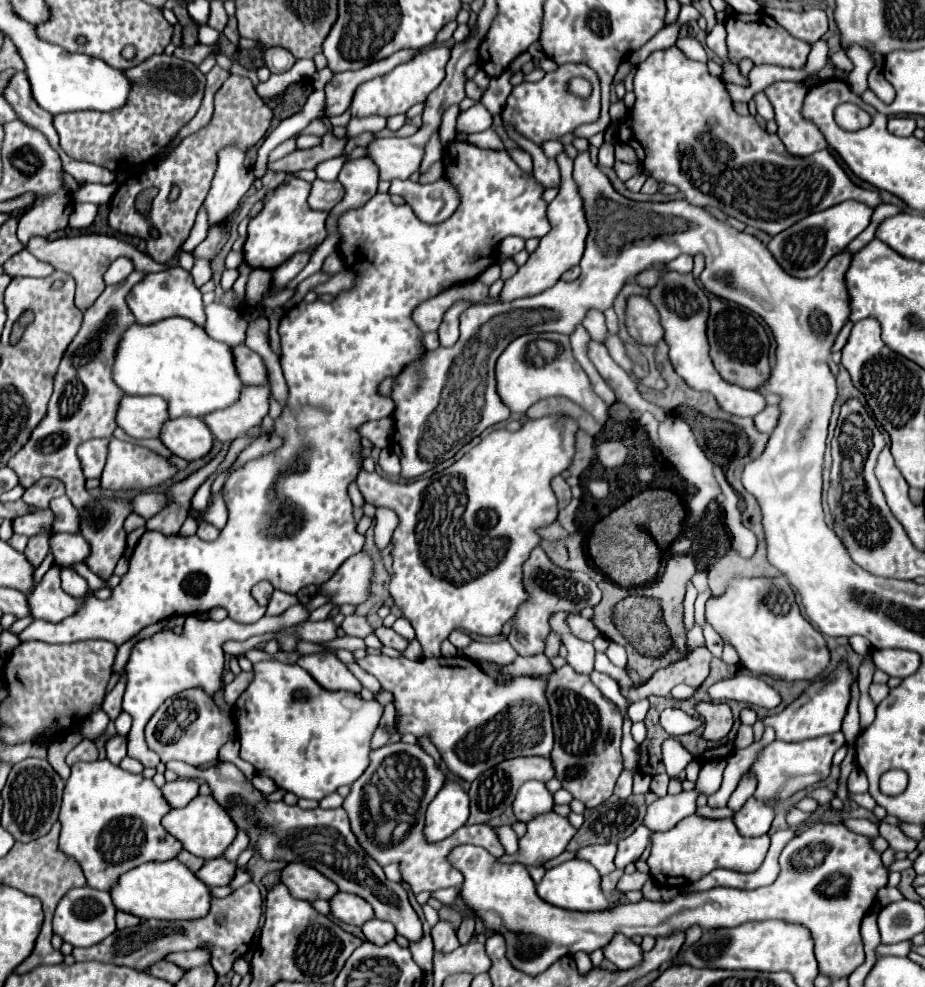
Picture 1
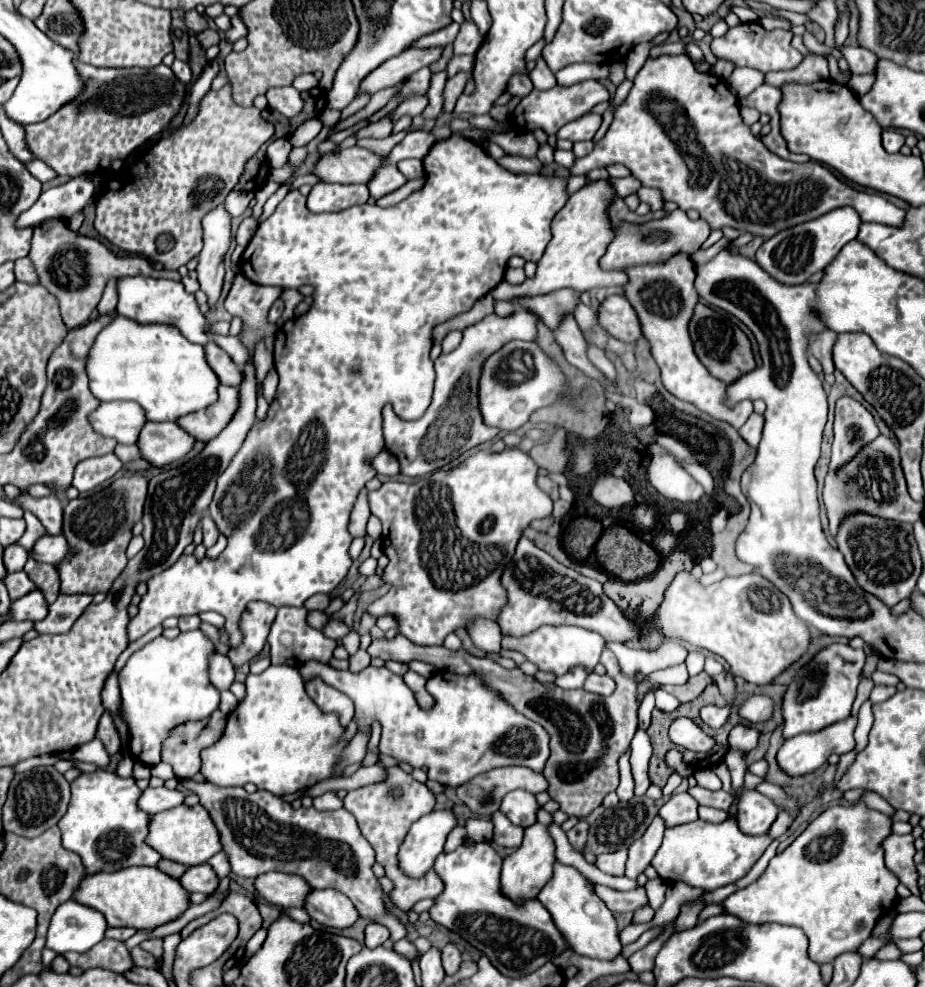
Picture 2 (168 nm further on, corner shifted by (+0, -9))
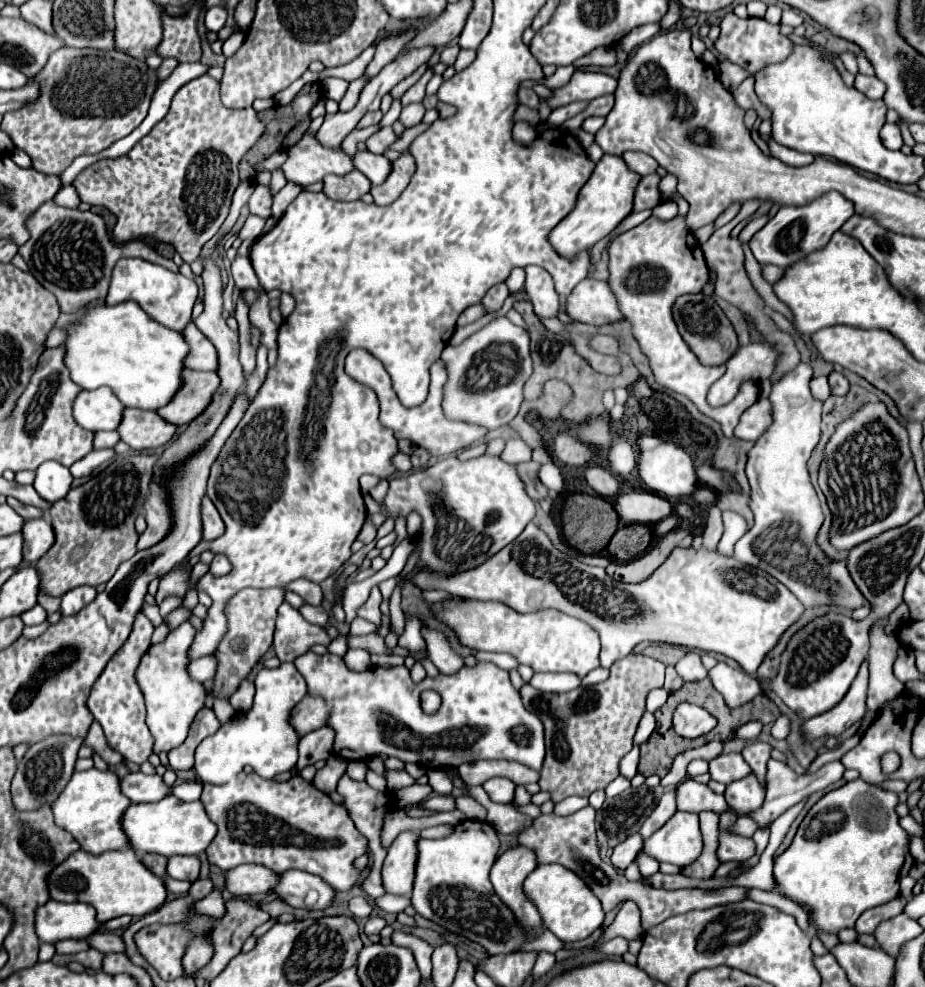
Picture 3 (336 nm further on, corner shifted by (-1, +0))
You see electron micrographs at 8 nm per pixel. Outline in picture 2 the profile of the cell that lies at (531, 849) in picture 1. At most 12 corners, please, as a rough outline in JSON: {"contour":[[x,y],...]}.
{"contour":[[546,825],[526,829],[504,859],[500,893],[522,905],[552,877],[556,847]]}

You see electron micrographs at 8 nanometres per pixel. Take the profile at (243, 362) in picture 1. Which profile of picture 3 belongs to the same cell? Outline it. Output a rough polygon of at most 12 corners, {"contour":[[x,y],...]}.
{"contour":[[193,322],[183,330],[185,364],[217,370],[217,352]]}

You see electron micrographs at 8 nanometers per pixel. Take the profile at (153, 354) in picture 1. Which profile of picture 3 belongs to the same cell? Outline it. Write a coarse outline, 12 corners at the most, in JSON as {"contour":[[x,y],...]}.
{"contour":[[133,300],[89,308],[65,364],[157,410],[183,384],[185,338]]}

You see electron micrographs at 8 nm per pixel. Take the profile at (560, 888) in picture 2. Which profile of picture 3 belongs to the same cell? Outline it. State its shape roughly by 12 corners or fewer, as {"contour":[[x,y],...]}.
{"contour":[[537,866],[523,888],[545,928],[581,942],[605,910],[575,872]]}

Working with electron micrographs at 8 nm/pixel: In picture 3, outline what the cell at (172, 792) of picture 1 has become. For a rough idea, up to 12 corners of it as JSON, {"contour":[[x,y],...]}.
{"contour":[[129,772],[121,790],[131,802],[157,802],[171,792],[161,776]]}

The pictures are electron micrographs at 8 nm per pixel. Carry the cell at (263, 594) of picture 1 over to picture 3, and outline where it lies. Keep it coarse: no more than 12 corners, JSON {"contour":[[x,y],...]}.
{"contour":[[241,590],[215,656],[231,696],[269,650],[283,590]]}

